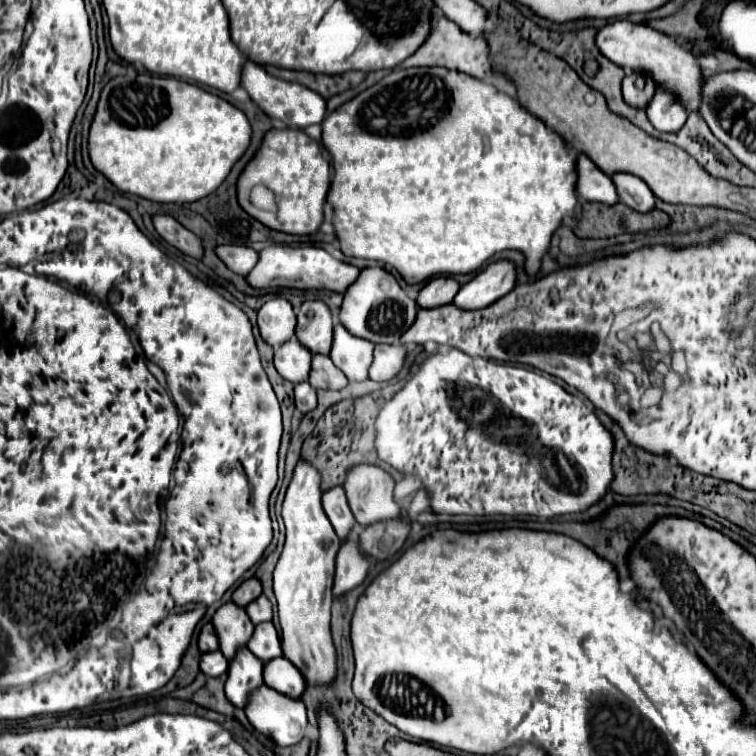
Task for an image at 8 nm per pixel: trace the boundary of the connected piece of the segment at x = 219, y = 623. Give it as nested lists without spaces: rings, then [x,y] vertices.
[[[232,601],[218,607],[218,611],[212,617],[212,623],[220,639],[220,651],[228,659],[232,659],[236,655],[236,649],[240,645],[246,645],[254,633],[254,625],[246,609]]]

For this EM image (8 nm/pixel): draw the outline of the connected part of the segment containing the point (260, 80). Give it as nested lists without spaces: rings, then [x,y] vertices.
[[[246,61],[242,67],[242,77],[240,77],[240,87],[244,87],[248,91],[248,95],[252,97],[252,101],[256,101],[256,105],[272,119],[280,119],[284,121],[288,127],[298,127],[304,129],[312,123],[322,123],[324,115],[326,115],[326,101],[310,91],[304,85],[298,83],[288,83],[284,79],[272,77],[270,73],[266,73],[266,69],[262,65],[256,65],[252,61]]]

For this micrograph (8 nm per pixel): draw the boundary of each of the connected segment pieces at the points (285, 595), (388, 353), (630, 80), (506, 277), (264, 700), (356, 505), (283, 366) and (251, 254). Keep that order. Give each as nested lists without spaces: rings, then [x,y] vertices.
[[[302,461],[282,503],[286,543],[274,569],[274,593],[282,627],[282,653],[302,673],[306,685],[332,685],[336,679],[336,647],[330,633],[330,607],[334,585],[334,559],[340,539],[320,503],[320,475]]]
[[[376,345],[374,363],[370,365],[372,381],[390,381],[394,379],[406,359],[406,349],[400,345]]]
[[[628,73],[624,77],[624,81],[622,81],[622,95],[624,95],[624,101],[630,107],[634,107],[634,109],[646,109],[648,103],[650,103],[650,99],[654,97],[656,87],[654,87],[652,79],[646,79],[644,89],[636,89],[636,85],[634,85],[636,77],[638,77],[636,73]]]
[[[500,259],[482,269],[470,283],[462,285],[454,297],[454,305],[462,309],[482,309],[504,297],[516,285],[516,265]]]
[[[266,685],[250,693],[244,711],[260,733],[272,737],[278,745],[294,745],[304,737],[302,729],[308,727],[308,719],[302,699],[276,693]]]
[[[358,463],[346,471],[344,491],[358,525],[372,525],[400,517],[392,491],[394,479],[378,465]]]
[[[292,337],[290,341],[286,341],[284,345],[274,349],[276,371],[282,375],[282,379],[286,379],[294,385],[302,383],[302,381],[308,381],[310,359],[312,359],[312,355],[308,353],[308,349],[304,349],[296,341],[296,337]]]
[[[218,245],[216,255],[220,257],[220,261],[234,273],[238,275],[248,275],[250,269],[256,265],[258,261],[258,253],[250,247],[240,247],[240,245]]]

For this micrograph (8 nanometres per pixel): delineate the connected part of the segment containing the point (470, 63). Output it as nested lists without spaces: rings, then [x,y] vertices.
[[[434,13],[432,17],[432,33],[428,35],[428,39],[420,45],[420,49],[416,53],[412,53],[408,59],[404,59],[400,63],[400,69],[408,69],[408,67],[446,67],[446,69],[456,69],[462,73],[468,73],[476,79],[488,79],[490,75],[494,75],[490,57],[488,57],[488,45],[486,39],[482,37],[472,37],[470,33],[462,31],[456,23],[448,21],[446,17]]]

